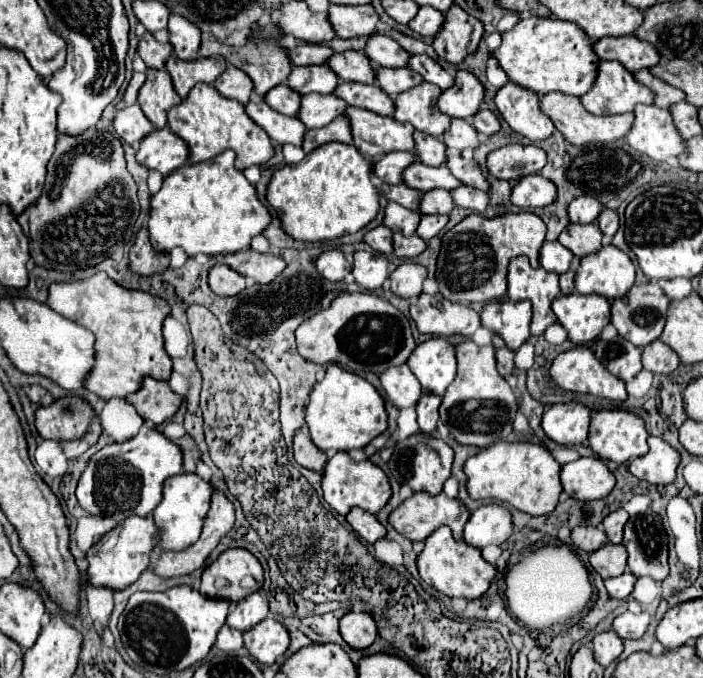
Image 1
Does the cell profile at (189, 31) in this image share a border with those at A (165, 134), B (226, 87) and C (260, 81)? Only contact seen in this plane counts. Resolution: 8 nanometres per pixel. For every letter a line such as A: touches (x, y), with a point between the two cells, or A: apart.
A: apart
B: apart
C: touches (199, 48)

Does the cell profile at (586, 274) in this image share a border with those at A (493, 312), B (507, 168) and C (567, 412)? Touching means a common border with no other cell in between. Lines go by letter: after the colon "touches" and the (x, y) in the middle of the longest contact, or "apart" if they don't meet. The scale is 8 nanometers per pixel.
A: apart
B: apart
C: apart

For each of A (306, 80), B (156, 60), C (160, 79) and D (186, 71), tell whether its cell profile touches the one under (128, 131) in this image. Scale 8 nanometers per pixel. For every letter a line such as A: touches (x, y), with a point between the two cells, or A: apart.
A: apart
B: apart
C: touches (145, 115)
D: apart

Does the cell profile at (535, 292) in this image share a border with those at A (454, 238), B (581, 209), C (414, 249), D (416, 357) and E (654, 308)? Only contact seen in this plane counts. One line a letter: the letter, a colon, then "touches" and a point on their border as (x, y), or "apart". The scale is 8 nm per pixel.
A: touches (508, 267)
B: apart
C: apart
D: apart
E: apart

